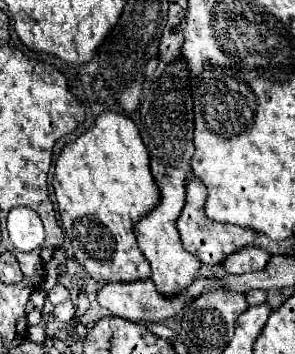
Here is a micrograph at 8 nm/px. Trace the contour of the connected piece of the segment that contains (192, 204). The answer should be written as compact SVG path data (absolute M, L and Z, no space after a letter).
M190 180L186 184L186 204L184 204L184 210L176 222L178 226L178 232L180 232L180 238L182 238L182 244L184 248L194 254L202 264L210 264L210 266L216 266L222 262L224 256L248 246L254 242L256 234L250 232L250 228L240 228L240 226L234 226L234 224L220 224L220 222L212 222L204 216L204 200L206 200L206 192L204 192L204 186L200 184L200 180Z

